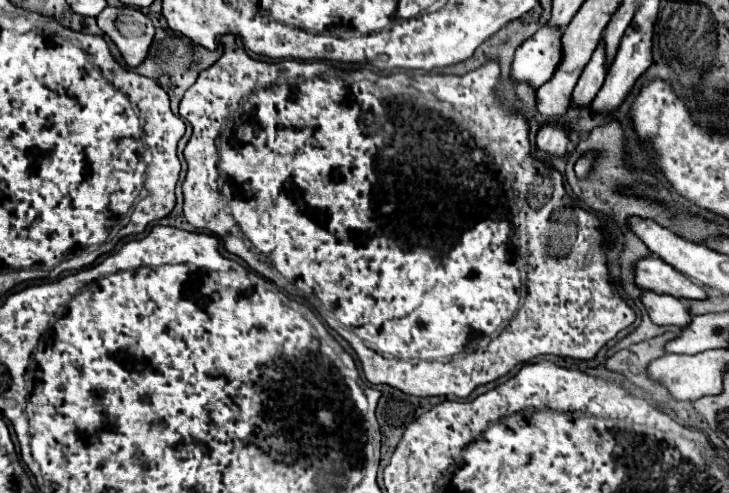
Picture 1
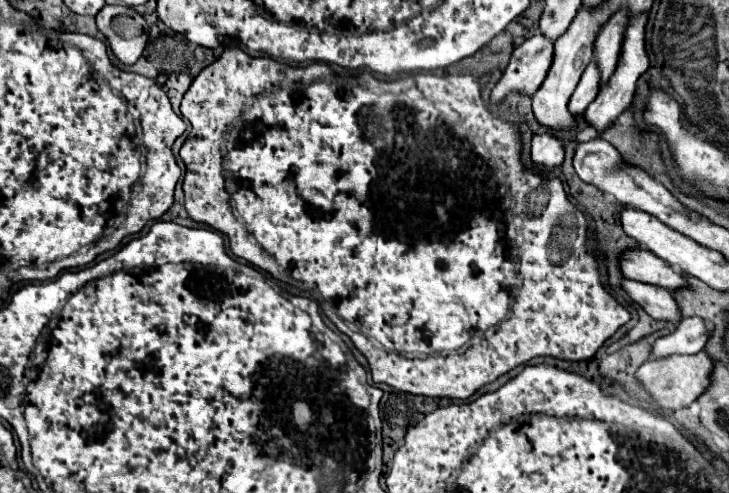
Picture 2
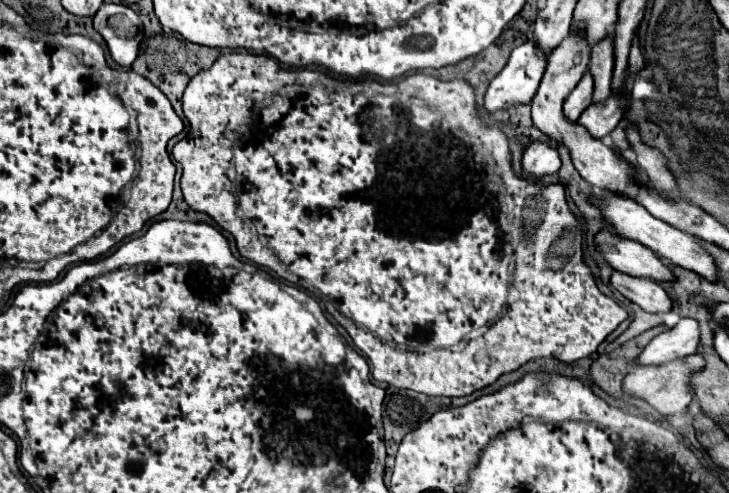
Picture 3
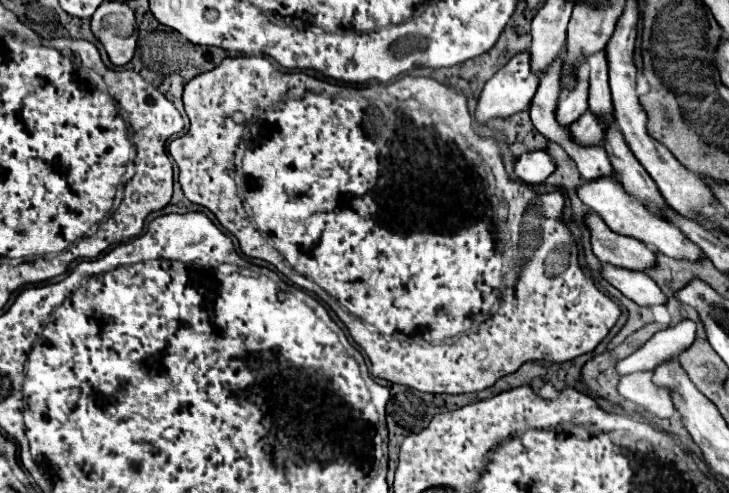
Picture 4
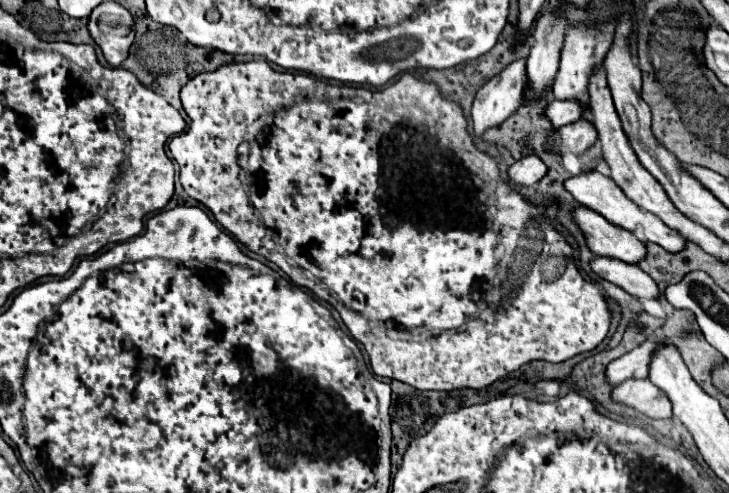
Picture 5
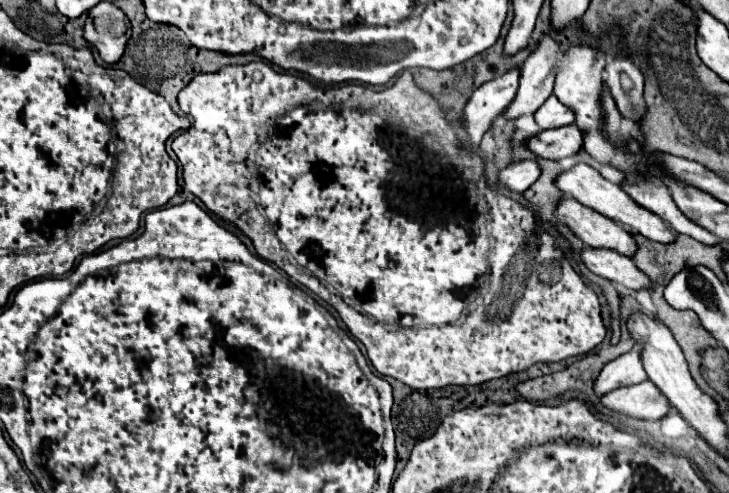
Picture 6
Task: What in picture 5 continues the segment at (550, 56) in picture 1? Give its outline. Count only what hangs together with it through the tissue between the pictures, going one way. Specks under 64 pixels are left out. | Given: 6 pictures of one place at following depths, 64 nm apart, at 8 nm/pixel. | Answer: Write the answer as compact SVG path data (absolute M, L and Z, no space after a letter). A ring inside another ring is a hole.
M516 60L500 74L490 78L476 92L472 102L474 136L482 136L488 128L498 126L512 112L516 112L524 100L526 86L526 60Z

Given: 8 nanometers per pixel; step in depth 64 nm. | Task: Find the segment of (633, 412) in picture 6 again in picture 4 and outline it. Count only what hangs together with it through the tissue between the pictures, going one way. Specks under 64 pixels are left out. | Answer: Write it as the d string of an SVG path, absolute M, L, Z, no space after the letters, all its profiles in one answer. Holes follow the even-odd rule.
M636 372L620 378L618 392L654 414L656 418L672 418L674 416L674 404L666 388L660 388L652 382L652 372Z

